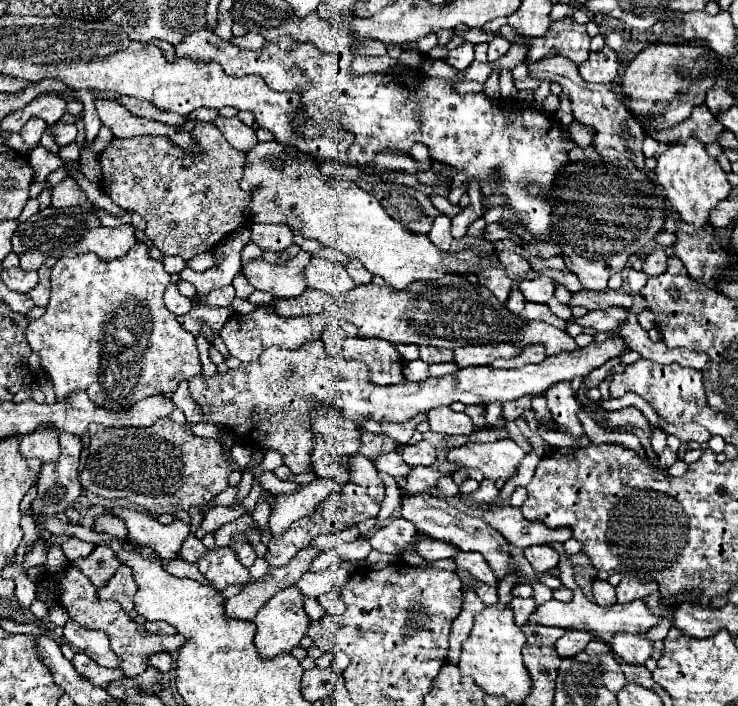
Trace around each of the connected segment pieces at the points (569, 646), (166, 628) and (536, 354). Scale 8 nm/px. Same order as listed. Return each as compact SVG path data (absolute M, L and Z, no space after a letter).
M568 631L564 637L560 637L554 645L558 657L576 657L576 653L584 651L584 647L590 643L590 635L586 631Z
M146 621L144 627L146 627L148 633L158 633L158 635L172 635L172 633L176 633L176 629L170 623L164 623L164 621L154 621L154 623Z
M532 345L532 347L526 347L518 357L512 357L512 359L506 359L506 361L494 361L492 365L494 367L524 367L524 365L530 365L530 363L542 363L544 361L544 347L540 345Z

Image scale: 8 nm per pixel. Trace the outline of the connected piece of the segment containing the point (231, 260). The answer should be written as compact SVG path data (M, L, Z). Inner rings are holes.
M244 225L234 233L226 235L224 239L220 239L220 243L212 249L216 259L216 265L212 269L198 273L186 267L179 273L180 279L193 283L196 287L196 297L230 285L232 279L242 269L240 253L248 243L250 243L250 227Z

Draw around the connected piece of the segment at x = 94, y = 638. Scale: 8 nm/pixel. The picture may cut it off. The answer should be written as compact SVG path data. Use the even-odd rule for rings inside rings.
M68 621L64 627L64 637L82 653L86 653L88 657L92 657L98 665L108 667L108 669L118 669L120 667L120 659L116 657L116 653L110 649L108 637L100 631L88 631L84 627L80 627L78 623Z

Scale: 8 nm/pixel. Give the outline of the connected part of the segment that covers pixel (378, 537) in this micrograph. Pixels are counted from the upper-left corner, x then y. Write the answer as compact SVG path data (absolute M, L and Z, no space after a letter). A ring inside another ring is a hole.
M394 519L390 521L390 525L378 529L368 541L372 549L380 553L398 553L410 543L414 535L416 535L416 527L412 527L412 523L408 523L406 519Z

